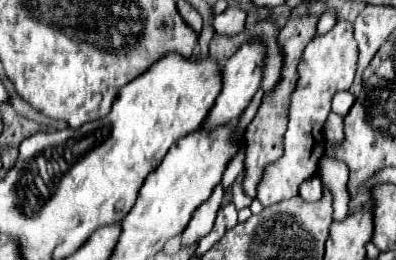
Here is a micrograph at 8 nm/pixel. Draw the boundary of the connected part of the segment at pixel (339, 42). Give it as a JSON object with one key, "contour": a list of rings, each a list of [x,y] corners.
{"contour":[[[337,22],[333,30],[313,38],[299,60],[299,80],[289,102],[289,122],[283,134],[283,156],[277,162],[265,166],[257,184],[257,200],[263,206],[273,206],[281,200],[299,194],[301,182],[317,172],[319,160],[325,154],[323,124],[331,110],[331,98],[339,90],[349,90],[357,68],[357,42],[353,38],[353,26],[349,22]]]}

